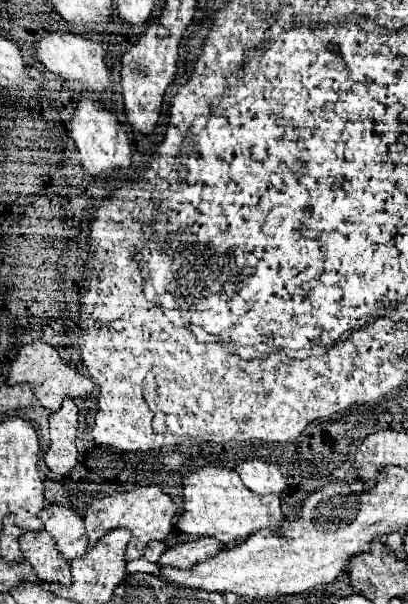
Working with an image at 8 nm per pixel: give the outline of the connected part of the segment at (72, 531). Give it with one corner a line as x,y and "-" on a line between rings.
46,505
40,513
44,529
56,539
58,551
66,561
72,561
86,553
88,535
84,531
82,517
64,505

